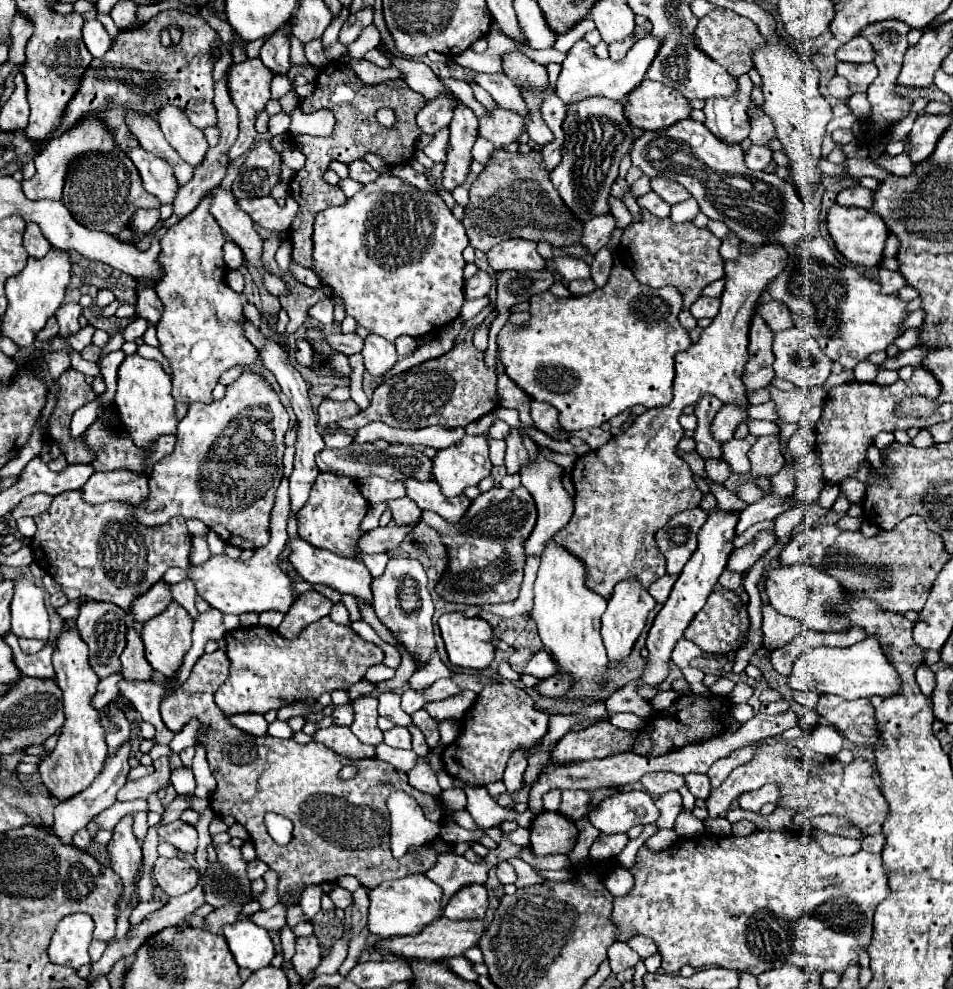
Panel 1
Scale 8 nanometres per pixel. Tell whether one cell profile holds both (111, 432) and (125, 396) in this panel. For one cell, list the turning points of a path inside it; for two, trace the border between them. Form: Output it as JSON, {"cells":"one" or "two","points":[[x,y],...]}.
{"cells":"two","points":[[113,408],[120,414],[122,423],[128,430],[133,444],[136,444],[138,447],[148,448],[152,441],[169,434]]}

